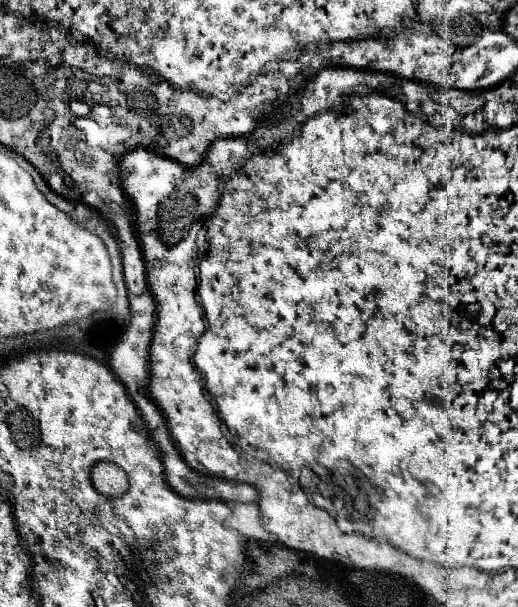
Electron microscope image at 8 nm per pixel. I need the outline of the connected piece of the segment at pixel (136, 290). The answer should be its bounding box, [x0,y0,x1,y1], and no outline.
[110,263,164,431]

